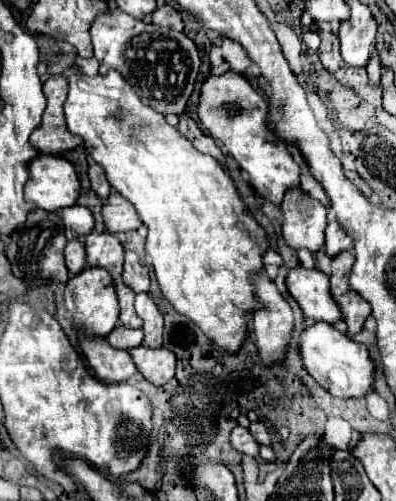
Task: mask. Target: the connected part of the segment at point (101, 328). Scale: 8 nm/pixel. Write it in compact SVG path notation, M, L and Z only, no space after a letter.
M87 267L85 271L71 277L67 281L67 287L65 287L63 305L65 305L67 313L71 313L73 327L89 339L93 339L93 337L103 337L105 339L111 333L111 329L117 327L119 313L117 313L115 287L113 287L113 281L109 279L109 273L105 269Z

